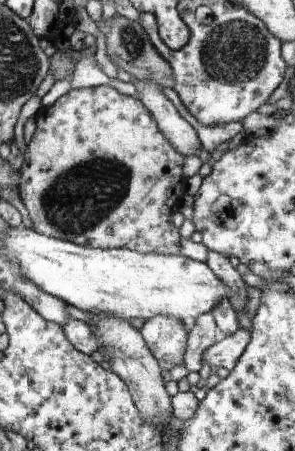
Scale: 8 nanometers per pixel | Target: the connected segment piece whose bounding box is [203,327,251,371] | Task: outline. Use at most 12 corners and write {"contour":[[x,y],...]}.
{"contour":[[240,328],[203,353],[213,371],[236,366],[251,331]]}

